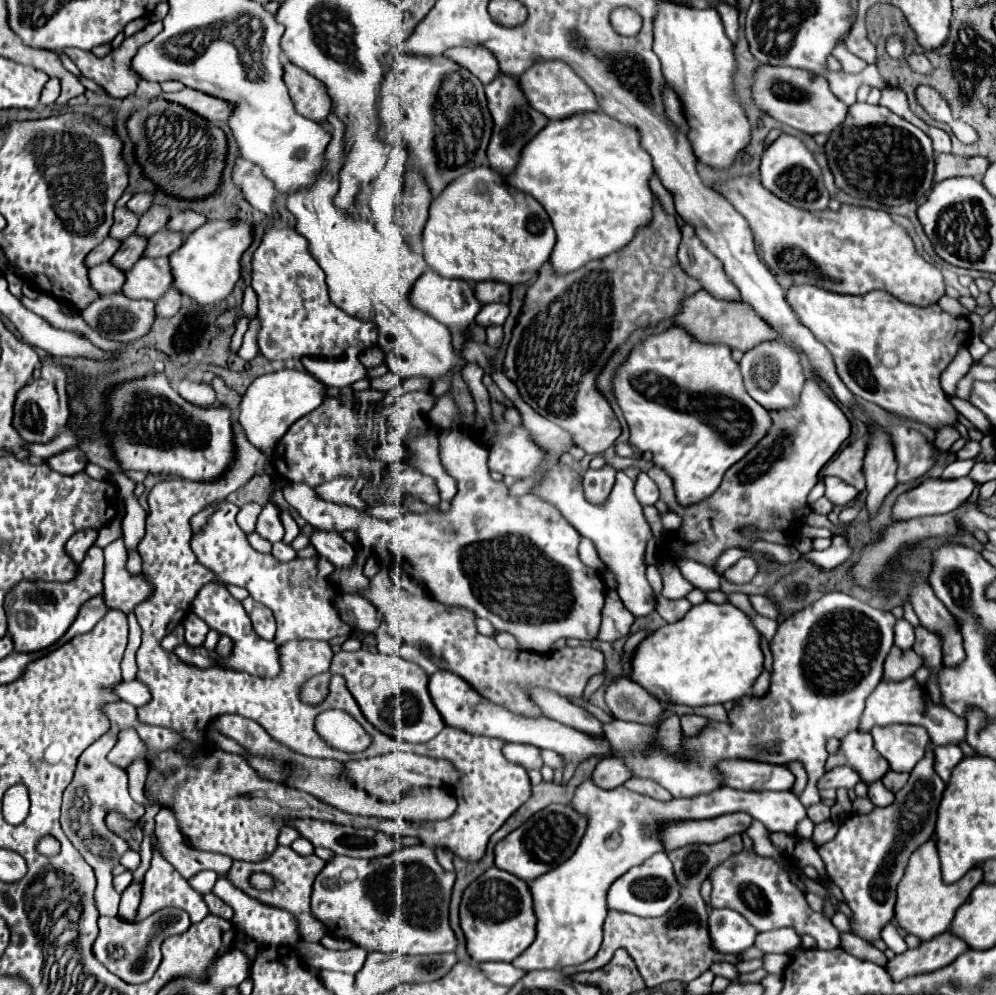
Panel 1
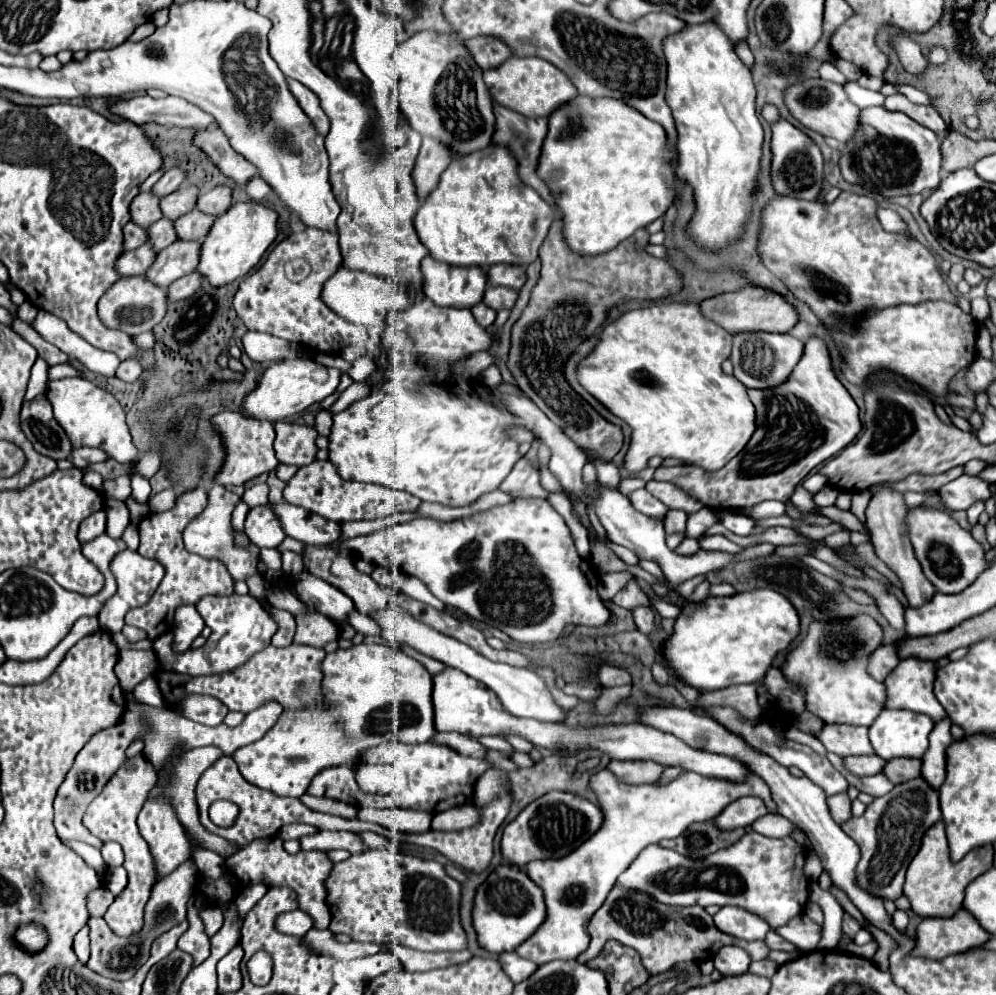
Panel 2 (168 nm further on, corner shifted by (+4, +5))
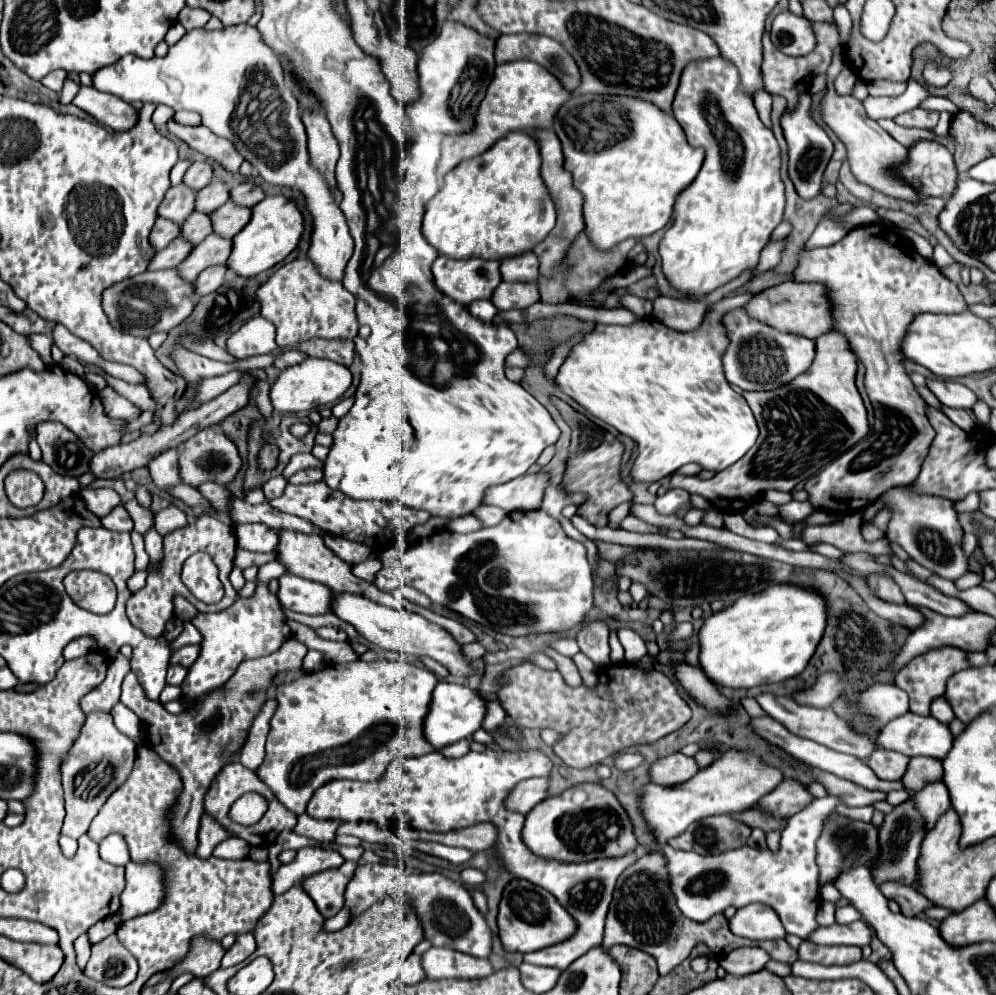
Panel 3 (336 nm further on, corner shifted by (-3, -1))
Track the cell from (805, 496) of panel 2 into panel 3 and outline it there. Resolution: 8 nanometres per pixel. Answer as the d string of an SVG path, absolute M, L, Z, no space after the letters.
M770 489L770 491L764 493L764 499L766 499L766 501L772 501L772 503L776 503L776 505L784 505L784 503L790 503L790 501L792 501L792 495Z

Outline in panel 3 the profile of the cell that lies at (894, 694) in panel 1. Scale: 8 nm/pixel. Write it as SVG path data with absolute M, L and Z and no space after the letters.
M942 647L924 655L918 655L916 659L912 659L894 679L894 683L904 689L910 697L910 711L916 715L930 715L930 705L934 699L942 697L946 691L946 681L948 677L952 677L954 673L962 671L964 667L970 667L970 663L966 661L966 653L956 649L956 647Z

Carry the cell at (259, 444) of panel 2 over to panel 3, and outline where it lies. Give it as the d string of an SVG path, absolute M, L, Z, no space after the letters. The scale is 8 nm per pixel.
M264 443L264 447L258 453L258 469L260 469L260 473L272 471L278 465L278 453L280 453L278 445Z

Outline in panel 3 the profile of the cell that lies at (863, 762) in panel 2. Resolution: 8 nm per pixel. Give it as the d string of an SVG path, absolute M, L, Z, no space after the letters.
M876 749L872 753L872 757L866 761L866 765L878 775L878 779L898 781L908 767L908 757L900 755L900 753L894 753L894 751Z

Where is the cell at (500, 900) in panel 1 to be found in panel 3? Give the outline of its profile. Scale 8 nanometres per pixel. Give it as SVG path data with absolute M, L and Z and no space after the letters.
M512 879L504 887L498 911L498 935L504 951L518 951L518 953L538 951L568 939L574 931L576 931L574 919L546 889L526 879Z

